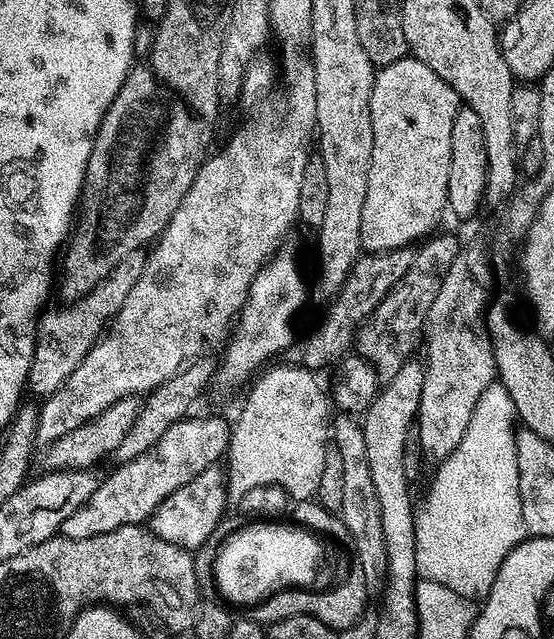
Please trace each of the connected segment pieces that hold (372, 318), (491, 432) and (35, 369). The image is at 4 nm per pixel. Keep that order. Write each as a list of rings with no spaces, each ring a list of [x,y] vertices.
[[[433,234],[423,241],[416,248],[414,266],[402,274],[402,278],[382,298],[382,302],[368,316],[367,320],[360,325],[360,330],[356,334],[354,341],[355,351],[378,374],[382,382],[387,382],[406,366],[406,362],[413,359],[412,352],[422,340],[422,329],[430,306],[434,303],[434,298],[438,290],[442,287],[442,278],[446,278],[446,270],[450,270],[450,262],[462,247],[461,241],[458,242],[452,236],[440,236]]]
[[[494,382],[478,398],[474,414],[470,414],[470,426],[462,434],[455,450],[435,465],[432,485],[424,505],[416,513],[416,574],[431,582],[440,582],[462,597],[480,602],[494,586],[494,578],[510,550],[526,539],[522,522],[522,498],[518,490],[518,454],[516,434],[518,417],[510,394],[499,382]]]
[[[140,250],[126,254],[126,258],[122,258],[122,262],[118,262],[112,273],[98,286],[94,286],[90,294],[64,306],[68,308],[60,308],[57,312],[45,311],[39,317],[34,358],[30,362],[26,385],[29,393],[33,392],[34,395],[40,396],[39,398],[46,398],[54,390],[58,390],[58,386],[62,386],[62,382],[66,382],[66,378],[70,378],[74,370],[78,370],[82,358],[90,354],[92,347],[100,341],[106,329],[115,320],[118,310],[122,310],[122,302],[130,298],[130,290],[134,290],[134,286],[140,283],[145,259],[145,253]]]

